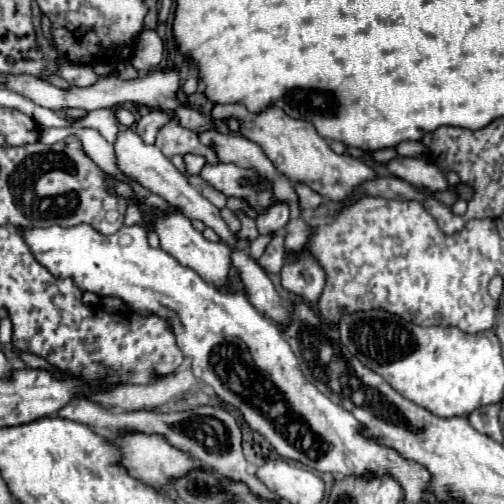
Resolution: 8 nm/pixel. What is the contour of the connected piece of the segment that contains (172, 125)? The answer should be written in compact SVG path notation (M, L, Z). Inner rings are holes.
M176 120L168 122L156 138L156 146L164 152L164 156L172 158L172 156L184 156L184 154L196 154L196 156L204 156L208 164L220 164L216 152L210 146L200 144L198 136L186 128L182 128Z

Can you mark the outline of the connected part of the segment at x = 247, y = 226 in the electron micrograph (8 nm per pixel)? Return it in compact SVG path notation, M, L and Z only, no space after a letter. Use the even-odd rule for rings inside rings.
M236 210L234 214L236 214L238 220L242 222L242 228L240 228L240 232L238 232L238 238L248 238L248 240L258 238L258 230L256 230L256 222L254 222L254 218L250 218L250 216L244 214L242 210Z

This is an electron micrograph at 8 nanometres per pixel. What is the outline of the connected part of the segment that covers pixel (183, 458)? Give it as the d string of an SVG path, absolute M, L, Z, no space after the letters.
M132 432L132 434L122 434L118 440L116 440L116 446L120 448L122 456L124 456L124 466L128 468L128 472L142 480L144 484L148 486L154 486L158 490L162 490L162 484L168 484L170 478L176 478L176 476L182 476L186 474L188 470L192 468L202 468L202 464L198 460L192 460L188 454L176 450L174 446L170 446L162 436L154 434L154 436L148 436L148 434L140 434L140 432Z

